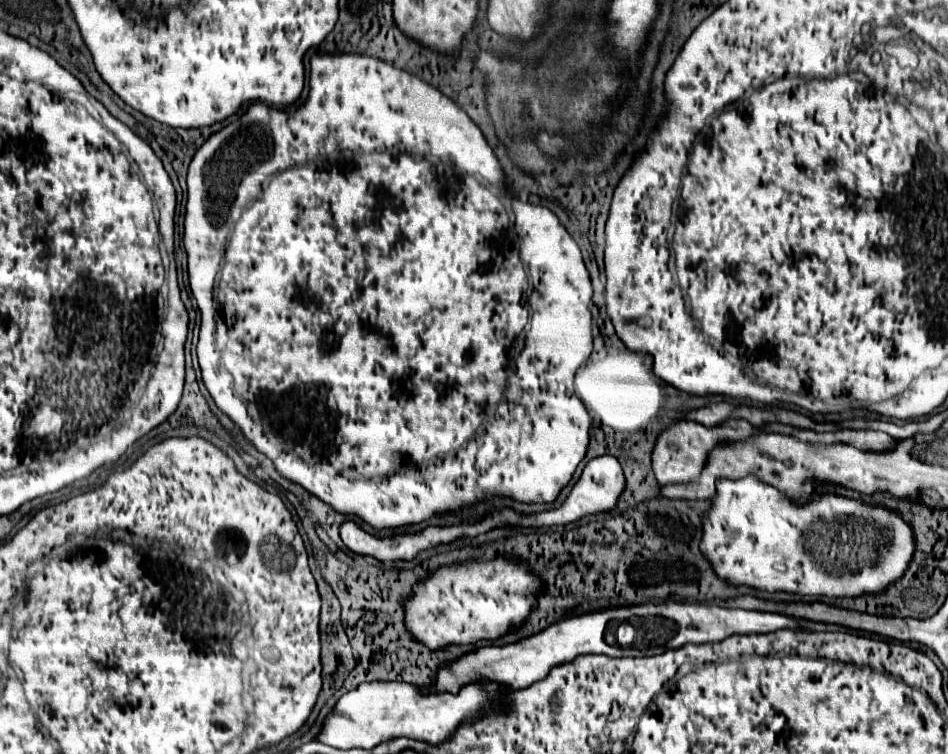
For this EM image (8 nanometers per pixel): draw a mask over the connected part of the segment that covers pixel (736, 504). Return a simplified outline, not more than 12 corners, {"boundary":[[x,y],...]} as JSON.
{"boundary":[[718,481],[700,551],[730,585],[880,593],[912,559],[884,507]]}

